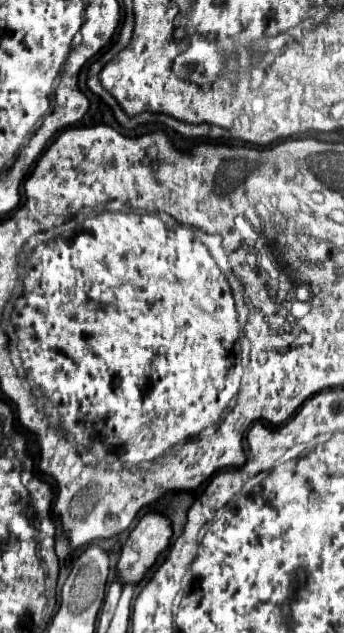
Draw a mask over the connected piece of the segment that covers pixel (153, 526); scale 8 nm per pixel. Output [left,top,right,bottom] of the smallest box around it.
[117,512,171,586]

